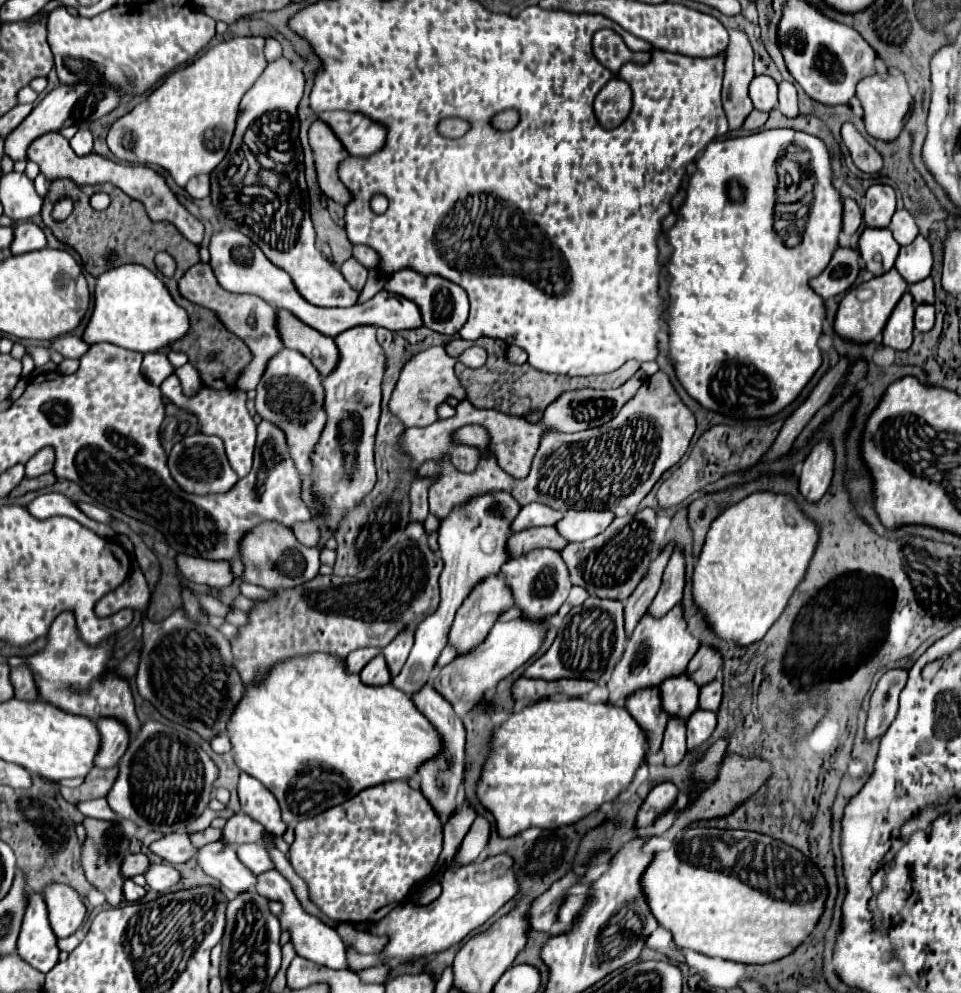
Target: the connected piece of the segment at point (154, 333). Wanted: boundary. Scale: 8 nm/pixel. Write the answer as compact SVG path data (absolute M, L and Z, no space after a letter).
M120 265L104 271L96 279L94 311L90 315L82 339L88 345L114 343L130 351L152 353L180 339L186 331L186 311L174 303L164 283L142 265Z

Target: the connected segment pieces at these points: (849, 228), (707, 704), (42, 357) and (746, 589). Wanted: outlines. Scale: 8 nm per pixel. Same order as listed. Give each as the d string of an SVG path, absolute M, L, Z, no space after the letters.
M846 199L844 201L844 215L842 215L842 233L846 237L854 235L856 229L860 227L860 223L862 223L862 213L860 213L856 201L854 199Z
M716 677L700 689L700 707L708 711L718 711L720 701L722 701L722 679Z
M28 346L26 347L26 350L34 359L36 367L42 367L50 361L50 354L48 349L42 346Z
M756 491L756 493L748 495L748 497L744 497L742 501L730 505L728 509L724 509L724 511L714 519L714 523L712 523L708 535L706 535L706 543L704 543L704 547L702 547L702 553L700 553L698 563L696 563L696 569L694 569L694 599L696 599L698 609L702 611L702 617L712 625L712 629L716 631L716 635L718 635L720 639L732 639L736 645L742 645L742 647L748 647L748 645L760 641L760 639L766 635L766 631L774 625L774 621L782 615L782 611L786 609L788 599L792 597L794 589L804 581L806 569L808 569L810 559L814 557L814 551L816 551L818 541L820 541L820 531L818 531L816 523L814 523L812 519L808 519L808 517L806 517L802 511L798 511L798 509L794 511L794 521L796 521L796 523L786 523L784 515L788 513L788 507L786 507L788 497L790 497L790 495L774 495L774 493L770 493L770 491Z

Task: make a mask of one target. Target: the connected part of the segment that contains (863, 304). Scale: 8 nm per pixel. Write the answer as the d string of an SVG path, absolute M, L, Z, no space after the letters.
M890 269L888 273L880 275L880 277L874 277L870 279L868 283L862 283L860 287L868 287L874 291L874 295L866 301L860 301L856 297L856 289L850 289L844 299L840 301L838 305L838 311L836 311L836 319L834 319L834 331L838 337L842 337L844 341L852 341L852 343L858 343L858 345L866 345L870 341L876 339L876 335L884 329L888 317L892 315L896 303L900 301L900 297L906 293L908 285L904 283L904 279L898 275L896 269Z

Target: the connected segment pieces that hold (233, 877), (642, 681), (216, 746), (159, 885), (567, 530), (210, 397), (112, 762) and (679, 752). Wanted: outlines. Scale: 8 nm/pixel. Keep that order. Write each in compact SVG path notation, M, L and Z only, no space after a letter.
M220 841L208 843L200 849L198 863L210 877L218 879L234 895L254 891L256 875L242 865L234 847L226 847Z
M678 603L672 607L664 617L654 619L652 615L642 615L638 621L632 637L628 639L626 651L620 659L620 663L614 667L612 677L608 681L610 691L610 703L624 703L624 699L636 691L650 685L660 685L668 675L678 675L686 669L692 655L700 649L700 639L694 631L688 629L688 623L684 621L684 609Z
M220 733L218 737L214 737L214 739L210 741L210 745L212 745L212 751L214 751L214 753L224 755L224 753L228 753L230 739L228 739L228 735L226 735L226 733Z
M150 865L148 871L144 873L146 883L154 891L168 891L172 885L180 881L180 873L172 865Z
M568 511L566 517L556 525L560 535L568 537L568 541L584 541L600 535L612 521L614 521L614 511Z
M170 375L160 385L160 389L162 389L162 395L170 399L170 403L174 403L176 407L196 415L200 433L216 435L224 441L228 461L230 461L232 469L238 473L238 477L246 477L250 473L254 445L256 445L256 423L254 423L254 419L250 417L250 413L246 409L246 393L244 391L240 391L240 389L216 391L216 389L210 389L210 387L202 387L196 395L188 397L188 395L184 395L180 379L176 375Z
M98 719L96 727L100 733L100 749L96 753L94 767L100 767L100 769L116 767L120 757L124 755L124 751L128 747L130 733L116 719Z
M670 717L666 731L664 731L664 741L662 741L662 751L666 755L666 765L678 765L682 757L686 755L686 723L678 717Z

